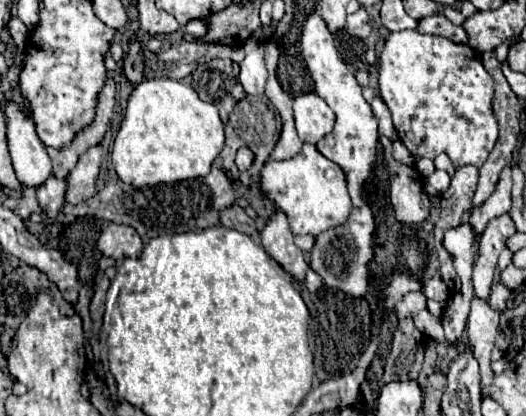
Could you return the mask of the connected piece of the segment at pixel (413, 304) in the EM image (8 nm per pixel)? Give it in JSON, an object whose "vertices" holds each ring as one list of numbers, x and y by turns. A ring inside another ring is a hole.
{"vertices":[[419,291,419,293,407,293,401,301,395,303,395,313,399,319,405,319,405,317,413,317,417,315,421,309,425,309,425,295]]}

